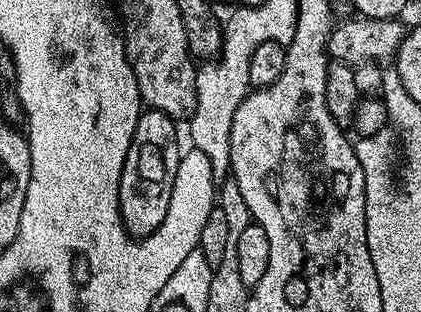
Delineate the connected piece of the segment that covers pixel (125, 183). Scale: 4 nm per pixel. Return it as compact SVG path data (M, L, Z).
M149 109L143 110L136 121L134 136L128 145L128 157L118 182L118 213L131 236L150 235L168 213L178 162L183 156L183 152L178 151L178 131L174 127L177 127L175 120L169 115Z

